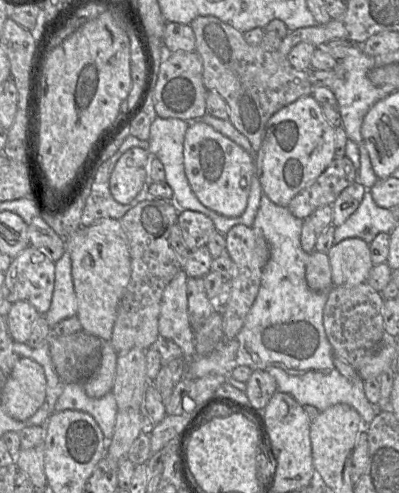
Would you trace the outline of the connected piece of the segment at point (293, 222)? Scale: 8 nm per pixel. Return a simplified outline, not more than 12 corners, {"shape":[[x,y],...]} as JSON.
{"shape":[[262,192],[269,259],[239,333],[186,376],[271,374],[278,391],[363,424],[377,408],[336,369],[309,288],[304,220]]}

